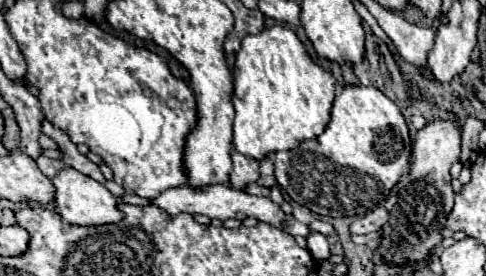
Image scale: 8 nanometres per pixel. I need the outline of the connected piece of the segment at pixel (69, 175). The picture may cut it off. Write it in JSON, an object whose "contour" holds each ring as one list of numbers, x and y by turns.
{"contour":[[64,167,62,171,56,173,52,179,56,187,56,205,60,209,60,215,66,223,72,225,106,225,106,223,118,223,122,219,122,213,118,211,116,203,118,199,98,181,94,181,88,175,82,175,80,171,72,167]]}

